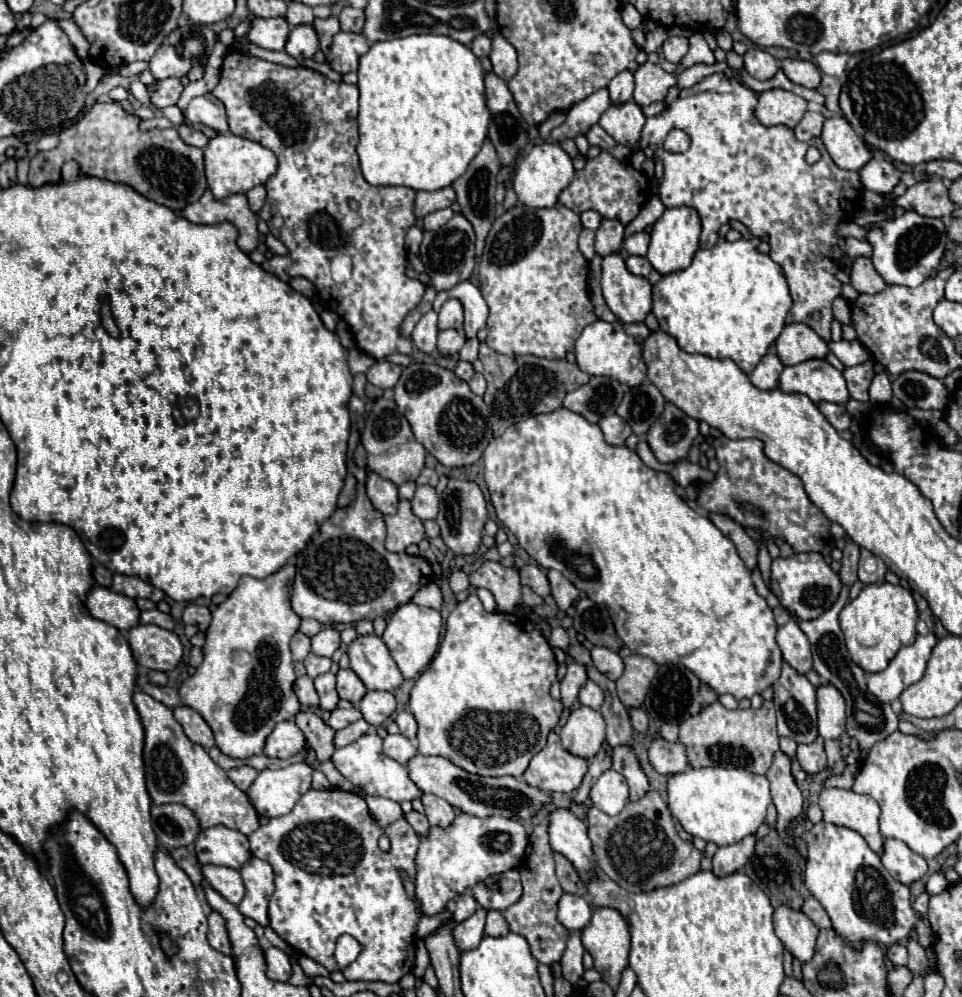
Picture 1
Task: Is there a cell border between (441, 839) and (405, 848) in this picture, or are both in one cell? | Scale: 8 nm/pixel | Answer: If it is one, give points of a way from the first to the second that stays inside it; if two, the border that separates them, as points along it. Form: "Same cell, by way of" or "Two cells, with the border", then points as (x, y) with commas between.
Two cells, with the border (414, 881), (416, 880), (417, 875), (416, 857), (418, 847), (420, 846), (420, 837)

